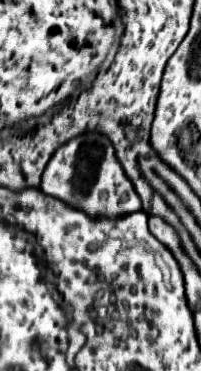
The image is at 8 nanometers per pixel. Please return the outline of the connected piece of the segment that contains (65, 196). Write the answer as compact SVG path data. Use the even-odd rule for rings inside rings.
M97 132L77 136L53 154L43 172L41 190L47 196L61 200L91 218L121 218L125 214L141 210L141 200L135 194L133 184L125 176L123 168L117 164L113 156L113 146L105 136Z

